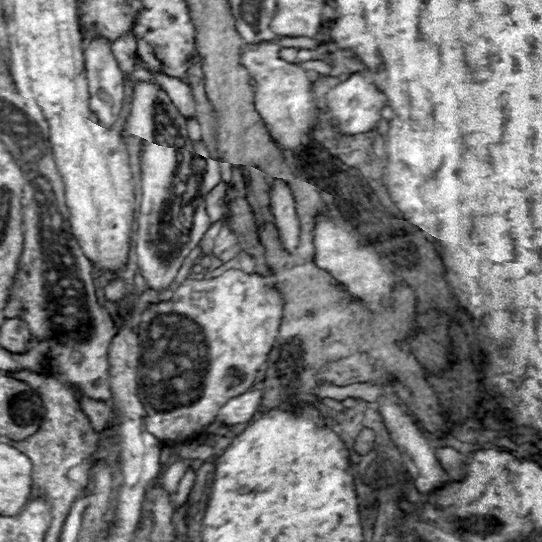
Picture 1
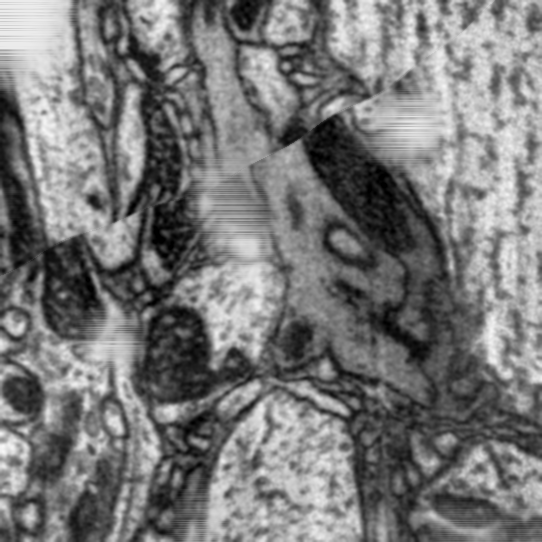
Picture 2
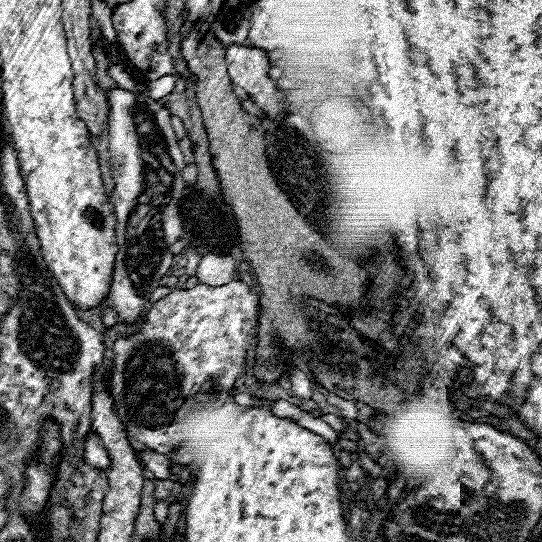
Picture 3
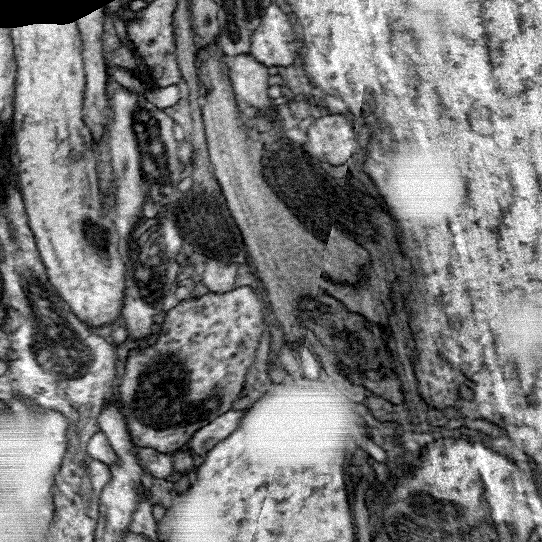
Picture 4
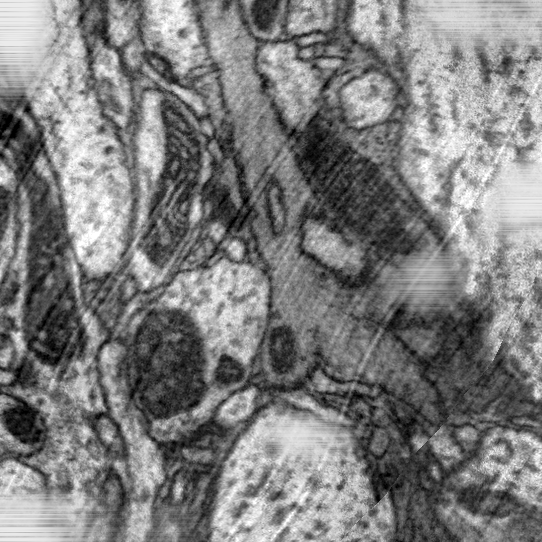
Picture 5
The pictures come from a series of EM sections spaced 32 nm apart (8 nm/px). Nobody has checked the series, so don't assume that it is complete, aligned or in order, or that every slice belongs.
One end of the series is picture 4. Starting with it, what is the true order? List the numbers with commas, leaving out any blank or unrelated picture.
4, 3, 2, 5, 1

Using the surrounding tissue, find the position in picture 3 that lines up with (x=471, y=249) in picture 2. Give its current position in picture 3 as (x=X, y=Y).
(x=439, y=233)

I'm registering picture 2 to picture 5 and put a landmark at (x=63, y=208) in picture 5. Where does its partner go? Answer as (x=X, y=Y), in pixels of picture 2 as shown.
(x=42, y=213)

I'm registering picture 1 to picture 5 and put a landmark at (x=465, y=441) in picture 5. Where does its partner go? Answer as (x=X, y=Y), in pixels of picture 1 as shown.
(x=445, y=462)

